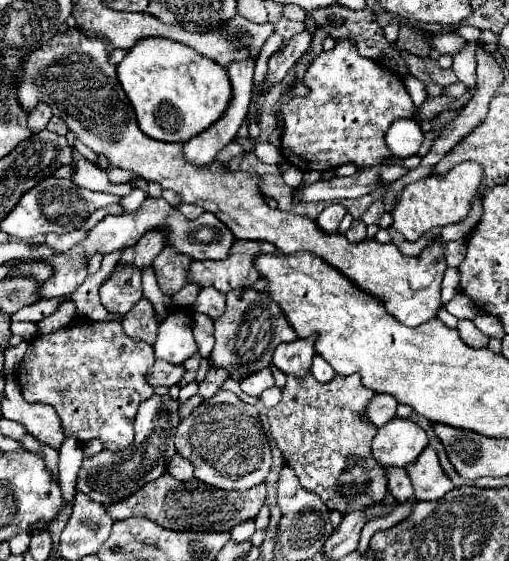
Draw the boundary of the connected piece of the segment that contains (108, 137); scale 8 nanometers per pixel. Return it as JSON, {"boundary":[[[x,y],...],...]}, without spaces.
{"boundary":[[[78,27],[68,29],[64,35],[54,35],[38,51],[32,51],[22,59],[22,79],[18,79],[18,103],[24,111],[32,111],[38,103],[46,103],[54,115],[58,115],[76,137],[90,147],[96,155],[106,155],[110,165],[128,169],[144,181],[156,181],[162,189],[170,189],[180,195],[182,203],[194,203],[214,213],[236,239],[268,241],[284,255],[296,251],[310,251],[322,257],[328,265],[338,269],[364,293],[382,299],[386,311],[408,327],[418,327],[434,319],[442,307],[440,285],[446,271],[444,249],[451,240],[465,239],[472,232],[483,212],[481,194],[478,192],[468,217],[459,224],[441,228],[442,241],[424,249],[418,257],[402,255],[394,243],[382,245],[376,239],[362,243],[348,243],[340,233],[326,235],[318,225],[302,215],[270,209],[260,181],[246,171],[228,171],[220,163],[212,163],[206,171],[190,167],[182,159],[182,147],[178,143],[158,143],[138,131],[134,111],[126,93],[116,77],[116,65],[108,61],[108,49],[102,39],[88,37]]]}

